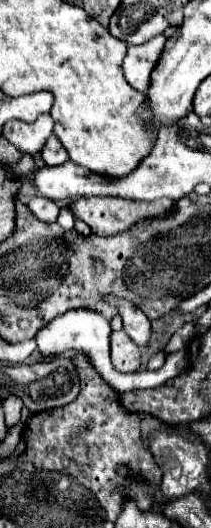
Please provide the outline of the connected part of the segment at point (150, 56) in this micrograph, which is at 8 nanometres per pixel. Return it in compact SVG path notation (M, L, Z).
M156 35L148 43L142 45L128 45L128 53L124 57L124 77L136 91L146 91L152 67L156 65L162 47L166 43L164 35Z

